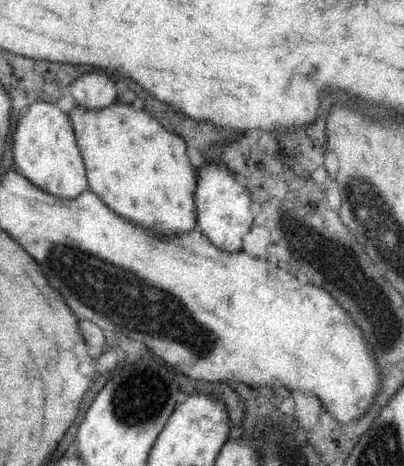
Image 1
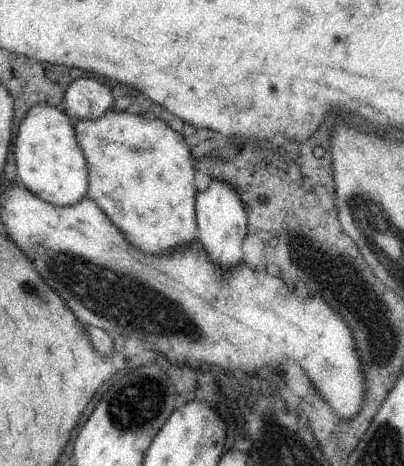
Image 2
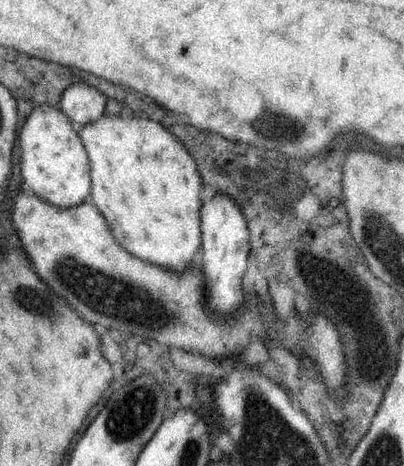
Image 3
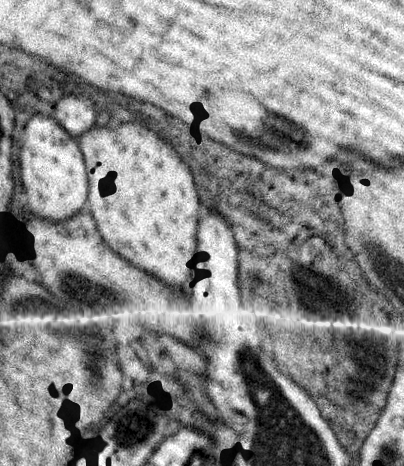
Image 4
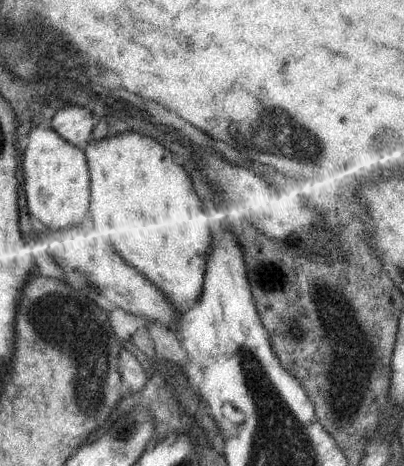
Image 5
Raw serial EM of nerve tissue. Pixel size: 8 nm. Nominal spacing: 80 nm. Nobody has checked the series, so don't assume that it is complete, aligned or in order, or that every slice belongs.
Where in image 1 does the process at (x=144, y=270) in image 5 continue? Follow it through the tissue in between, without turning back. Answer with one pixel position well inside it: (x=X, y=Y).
(x=129, y=163)

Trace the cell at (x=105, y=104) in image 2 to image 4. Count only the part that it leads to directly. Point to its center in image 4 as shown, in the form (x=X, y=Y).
(x=75, y=113)

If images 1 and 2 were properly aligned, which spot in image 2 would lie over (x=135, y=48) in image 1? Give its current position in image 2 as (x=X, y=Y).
(x=136, y=50)

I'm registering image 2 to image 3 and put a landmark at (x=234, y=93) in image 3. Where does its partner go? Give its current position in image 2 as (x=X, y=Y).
(x=233, y=94)

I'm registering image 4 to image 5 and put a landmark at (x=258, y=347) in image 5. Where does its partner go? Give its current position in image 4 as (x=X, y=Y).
(x=257, y=348)

